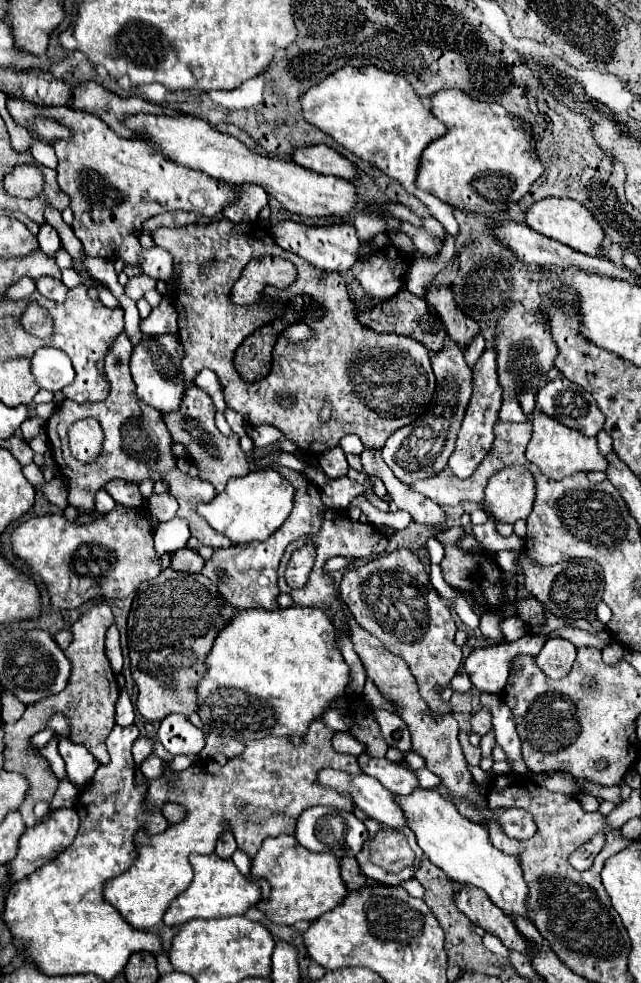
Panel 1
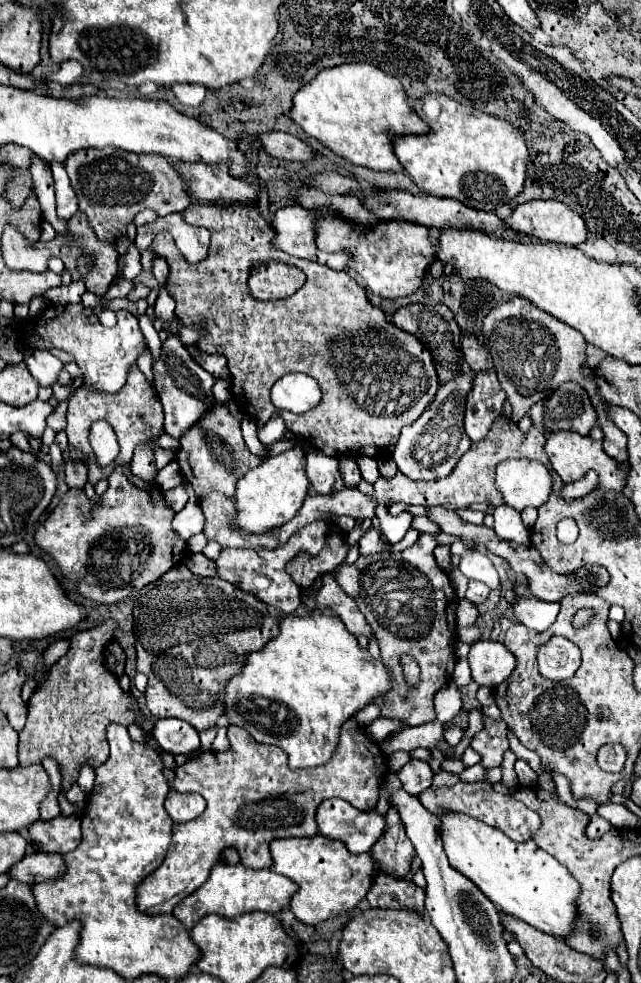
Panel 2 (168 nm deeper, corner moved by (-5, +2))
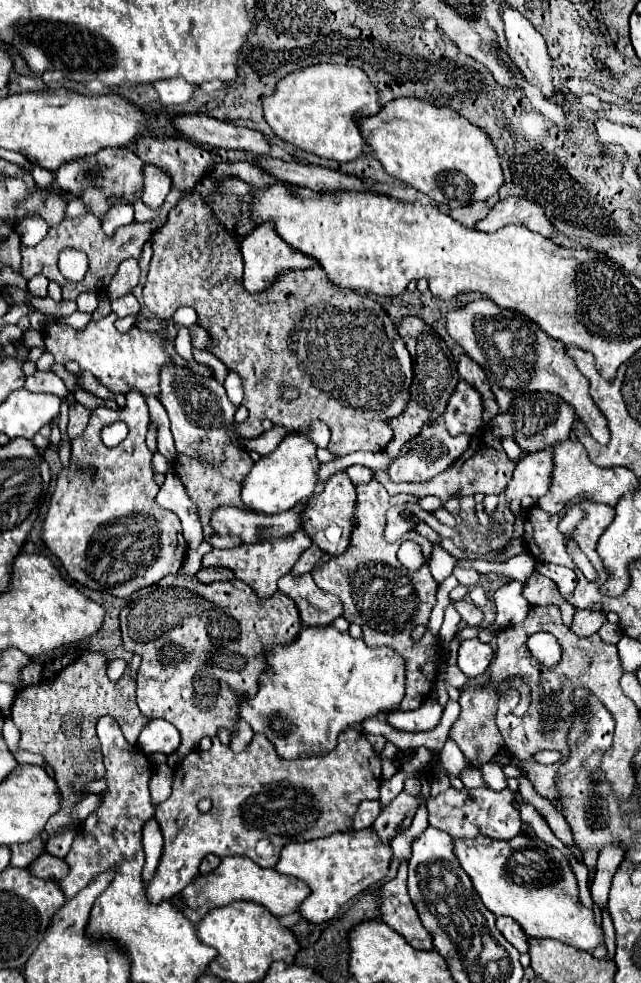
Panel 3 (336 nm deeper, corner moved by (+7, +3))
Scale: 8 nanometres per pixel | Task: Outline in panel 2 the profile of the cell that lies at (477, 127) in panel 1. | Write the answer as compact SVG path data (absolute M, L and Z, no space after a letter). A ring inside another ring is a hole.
M426 95L414 103L414 109L432 131L420 135L420 139L410 139L410 135L396 137L394 151L422 191L436 197L452 197L482 211L494 211L522 193L530 151L524 133L516 125L446 95Z

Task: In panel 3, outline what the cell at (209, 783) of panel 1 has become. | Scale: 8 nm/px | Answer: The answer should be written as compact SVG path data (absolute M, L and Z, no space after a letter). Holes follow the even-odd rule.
M348 728L340 736L338 746L324 756L284 760L278 758L274 744L264 734L254 734L250 746L236 754L228 744L222 744L216 736L212 738L212 748L208 752L188 754L174 774L172 796L156 806L156 820L164 836L164 852L156 870L156 876L146 886L146 894L152 904L170 900L178 896L196 876L198 866L206 854L214 856L250 856L262 868L274 868L280 858L280 850L290 842L308 842L316 838L326 838L334 832L352 832L352 818L362 800L376 800L382 776L382 758L370 746L370 742L356 728ZM208 798L212 808L208 812L198 810L198 802ZM258 840L270 840L274 844L274 856L262 858L256 854L254 846Z

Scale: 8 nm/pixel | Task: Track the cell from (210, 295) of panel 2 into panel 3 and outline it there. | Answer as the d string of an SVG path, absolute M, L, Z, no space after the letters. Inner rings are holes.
M198 192L184 196L170 210L162 230L152 236L154 254L142 292L146 308L158 318L166 318L166 314L170 318L170 310L182 306L196 310L198 324L214 342L212 354L242 378L242 406L248 408L248 420L238 424L238 432L244 438L258 438L264 432L264 418L270 418L288 434L306 430L314 420L322 420L332 432L328 450L336 456L384 450L392 438L388 420L404 412L414 376L412 358L388 312L366 294L330 284L320 266L282 272L266 292L248 294L242 286L244 262L238 248L240 236L234 236L220 226ZM282 386L296 388L298 398L282 400Z

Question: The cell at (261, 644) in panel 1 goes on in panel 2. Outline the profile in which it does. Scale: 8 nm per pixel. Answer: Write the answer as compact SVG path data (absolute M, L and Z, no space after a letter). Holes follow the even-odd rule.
M310 611L310 613L302 613L300 617L298 615L286 615L280 619L280 631L276 637L272 637L260 651L254 651L254 653L248 653L246 655L246 663L244 667L240 669L238 675L234 675L228 685L224 687L224 715L228 717L228 721L232 725L238 725L242 729L246 729L258 743L268 743L268 745L278 745L284 749L284 753L288 753L288 759L290 759L290 767L292 769L298 769L298 767L316 767L316 765L322 765L326 763L334 751L336 751L336 745L338 745L338 731L342 727L342 723L352 717L358 709L362 709L364 705L368 705L370 701L374 701L378 695L384 695L386 691L390 689L390 673L386 671L384 663L382 661L376 661L370 657L368 651L360 649L358 647L358 641L352 633L348 633L348 629L344 627L344 623L330 615L328 611Z

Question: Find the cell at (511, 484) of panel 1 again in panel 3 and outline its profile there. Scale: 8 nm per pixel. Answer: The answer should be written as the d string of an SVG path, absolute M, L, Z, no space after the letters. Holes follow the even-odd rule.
M540 450L534 454L526 454L518 460L514 468L514 476L506 486L508 500L522 500L524 496L540 498L550 488L550 474L554 470L552 450Z

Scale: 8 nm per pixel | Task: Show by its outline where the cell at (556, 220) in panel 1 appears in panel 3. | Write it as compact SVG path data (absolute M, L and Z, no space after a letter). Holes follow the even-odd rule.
M516 196L498 200L490 208L488 216L484 220L480 220L474 228L482 230L482 232L496 232L508 224L526 226L528 230L538 232L546 238L552 236L552 224L544 216L544 210L538 204L534 204L526 198L516 198Z

